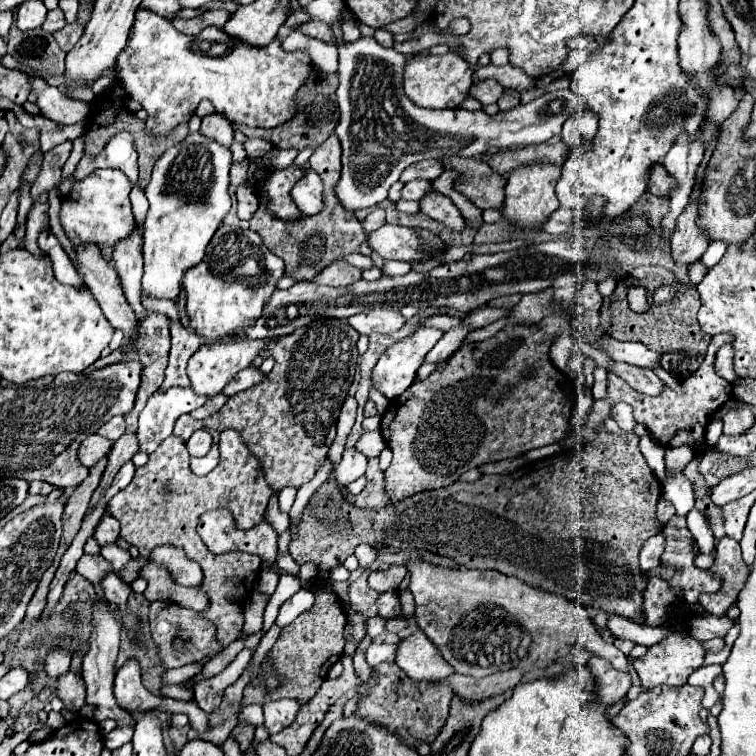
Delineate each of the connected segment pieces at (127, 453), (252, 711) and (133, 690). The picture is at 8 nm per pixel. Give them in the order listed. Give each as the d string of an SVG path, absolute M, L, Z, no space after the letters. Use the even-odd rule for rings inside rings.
M122 435L122 437L114 443L114 447L112 447L112 451L110 451L110 455L108 455L108 465L106 465L106 471L104 471L104 475L102 475L100 487L94 491L94 495L92 495L92 499L90 499L88 513L98 507L100 499L102 499L104 493L108 491L108 487L112 485L118 469L120 469L128 459L132 459L136 453L138 453L136 435Z
M246 705L238 711L236 715L238 721L244 721L244 723L250 723L254 727L262 725L264 723L264 717L262 717L262 705Z
M130 657L118 671L114 679L114 695L118 705L126 711L148 711L148 709L164 709L170 713L184 713L190 719L190 729L198 733L208 733L210 727L210 713L198 709L198 703L192 701L178 701L172 697L158 697L152 695L140 681L140 661Z

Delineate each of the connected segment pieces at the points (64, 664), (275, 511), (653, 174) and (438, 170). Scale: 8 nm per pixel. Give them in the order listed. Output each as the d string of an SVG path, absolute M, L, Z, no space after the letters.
M56 649L46 657L46 671L48 675L56 677L70 671L70 653L66 649Z
M274 495L270 497L270 503L268 503L266 513L270 513L270 515L266 515L266 519L270 521L270 525L272 525L278 533L284 533L284 531L288 529L290 519L288 519L288 515L284 515L284 513L278 509L278 499L276 499Z
M658 163L648 169L646 177L648 177L648 179L646 179L648 191L652 191L652 193L656 193L656 195L668 195L670 187L674 185L674 181L668 177L668 173L664 171L664 167L658 165Z
M426 159L426 161L418 161L418 163L414 163L414 165L410 165L410 167L406 167L404 169L404 173L400 175L400 181L402 183L408 183L408 181L412 181L412 179L426 179L426 181L434 181L434 179L438 179L440 175L442 175L442 163L440 161L430 161L430 159Z

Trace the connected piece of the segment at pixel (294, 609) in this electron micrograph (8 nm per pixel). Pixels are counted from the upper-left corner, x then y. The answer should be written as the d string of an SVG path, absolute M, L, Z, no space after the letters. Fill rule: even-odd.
M302 587L296 594L281 605L275 623L280 628L289 625L300 614L310 609L314 604L314 601L314 589L312 587Z

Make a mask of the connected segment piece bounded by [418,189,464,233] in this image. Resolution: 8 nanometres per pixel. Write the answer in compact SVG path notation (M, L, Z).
M430 189L418 203L420 203L420 211L422 211L422 213L426 213L426 215L430 215L432 219L444 223L450 231L454 231L454 233L462 231L464 219L462 219L462 215L460 215L458 207L452 203L452 199L448 199L448 197L442 195L440 191Z

